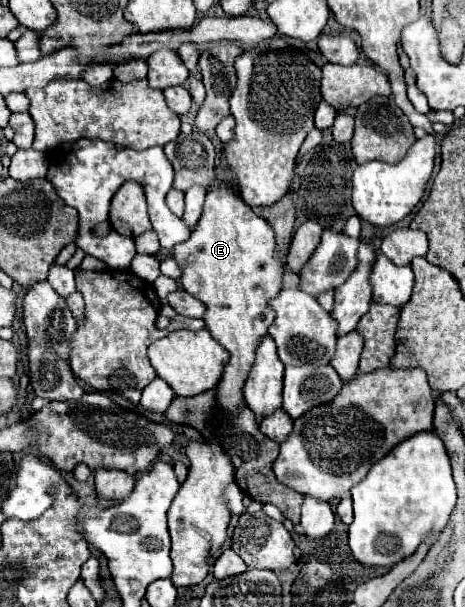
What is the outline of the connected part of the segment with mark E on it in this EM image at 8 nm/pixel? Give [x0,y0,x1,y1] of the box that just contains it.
[174,187,284,413]

